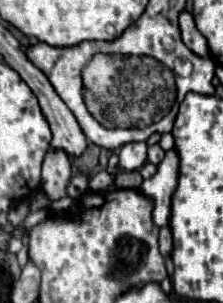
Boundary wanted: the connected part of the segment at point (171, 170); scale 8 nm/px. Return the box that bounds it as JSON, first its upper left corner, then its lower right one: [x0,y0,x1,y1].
[140,149,178,227]

